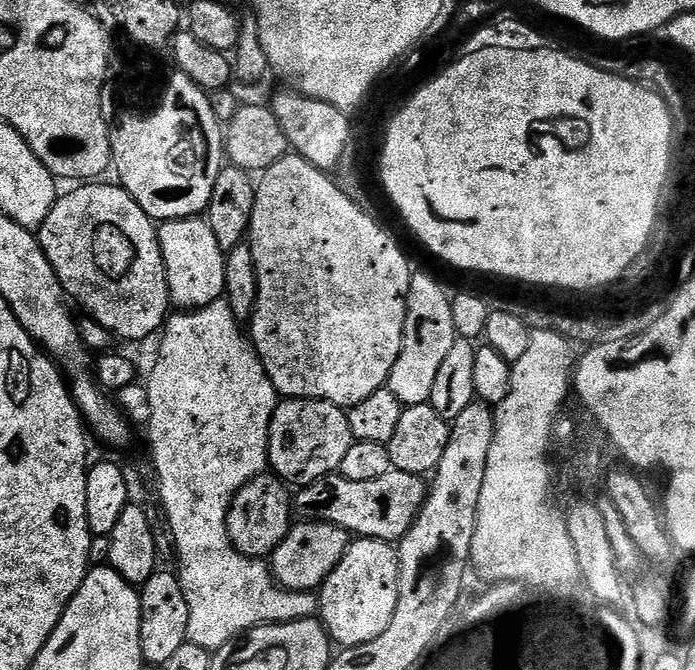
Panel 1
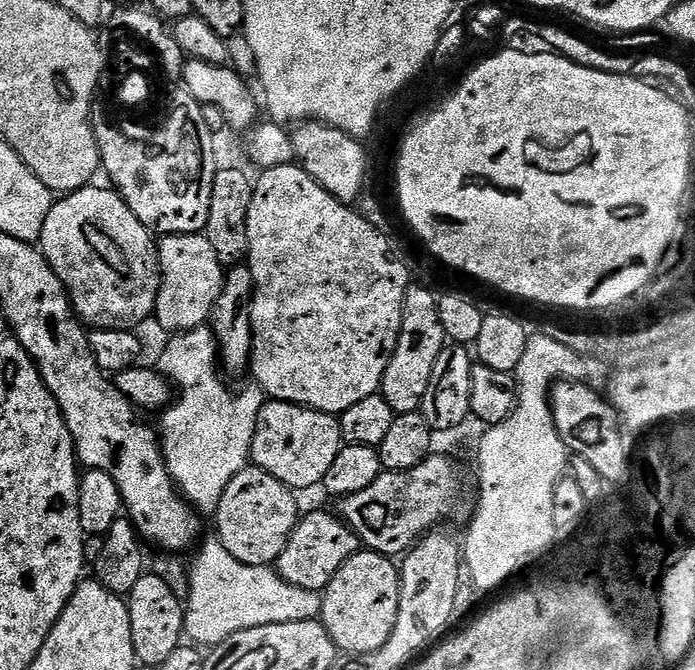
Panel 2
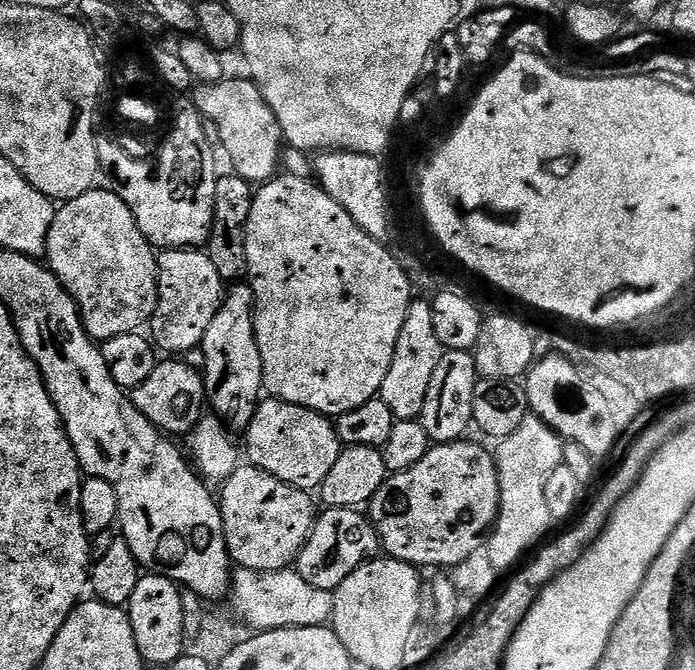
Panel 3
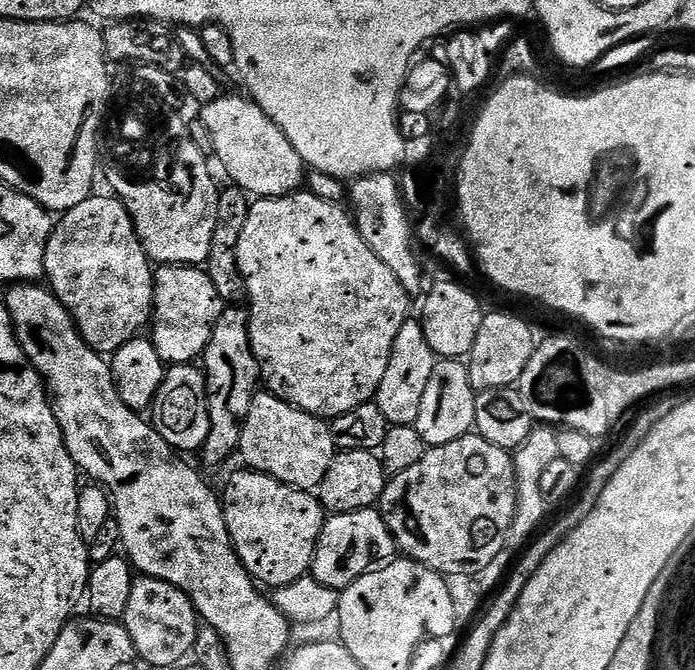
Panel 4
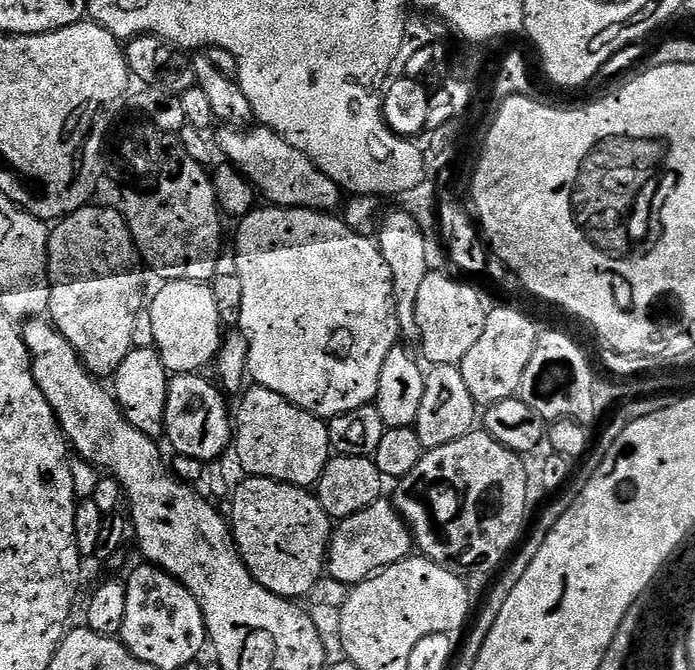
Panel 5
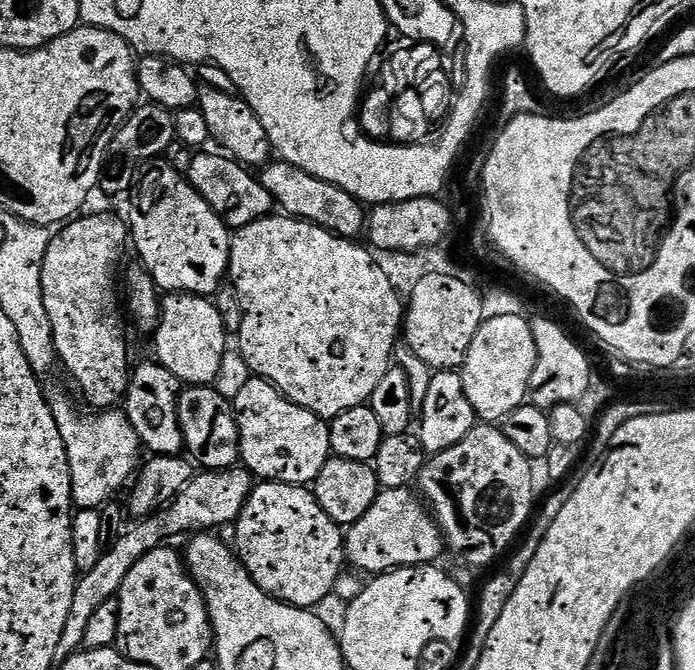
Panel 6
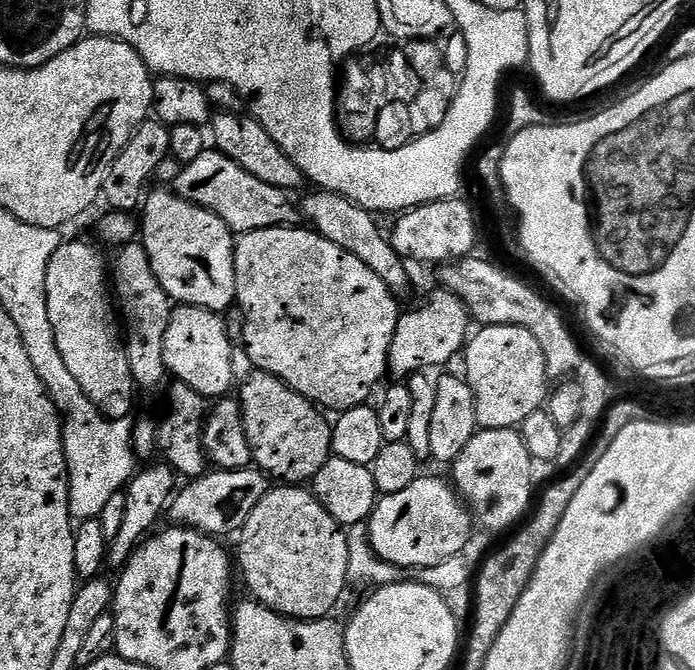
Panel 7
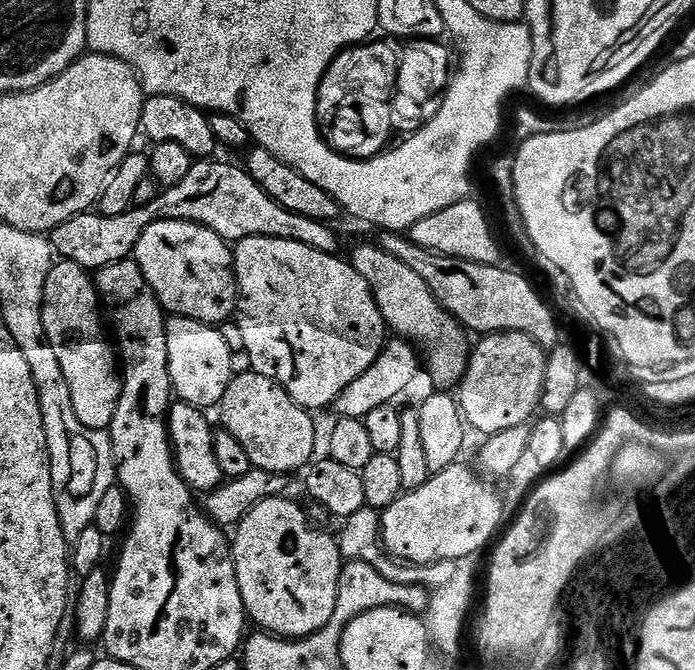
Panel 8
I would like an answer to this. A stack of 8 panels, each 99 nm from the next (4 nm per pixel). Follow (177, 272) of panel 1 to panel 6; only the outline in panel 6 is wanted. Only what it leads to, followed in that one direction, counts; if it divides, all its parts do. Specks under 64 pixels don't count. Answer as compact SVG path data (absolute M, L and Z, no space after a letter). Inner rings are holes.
M173 292L163 297L160 305L160 325L154 333L155 359L170 374L180 379L181 385L215 385L224 364L224 347L230 336L224 330L223 318L215 303L207 296L195 296L189 292Z

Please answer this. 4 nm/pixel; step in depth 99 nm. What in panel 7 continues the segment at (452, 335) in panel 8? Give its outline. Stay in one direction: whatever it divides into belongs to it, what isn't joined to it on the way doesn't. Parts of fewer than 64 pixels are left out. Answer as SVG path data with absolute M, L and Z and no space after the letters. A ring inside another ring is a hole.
M312 190L302 203L302 216L321 236L334 242L334 246L342 246L342 250L354 254L361 262L366 262L366 266L370 266L370 270L374 270L374 274L378 274L378 278L382 278L382 282L386 282L393 293L400 294L407 286L405 261L394 250L391 239L385 233L384 236L380 233L380 228L376 225L377 217L373 213L338 195L335 190Z

